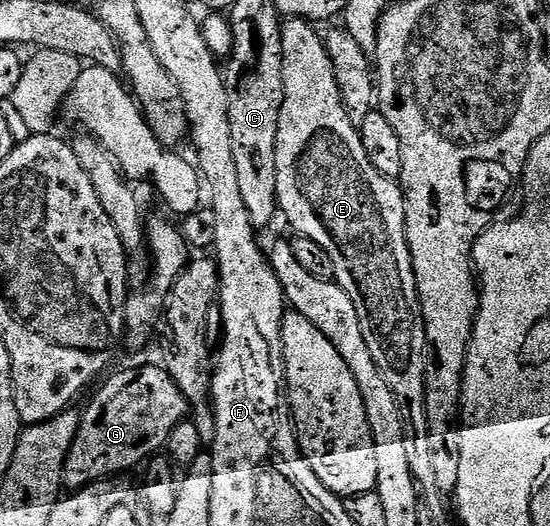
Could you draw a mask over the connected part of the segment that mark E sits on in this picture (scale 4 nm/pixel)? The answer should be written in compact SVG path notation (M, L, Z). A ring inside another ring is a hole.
M293 18L282 23L282 35L281 42L283 42L283 47L281 47L281 53L283 56L283 103L281 104L281 116L279 117L279 123L277 124L277 144L275 145L275 151L277 152L277 200L279 205L277 207L278 213L283 214L287 217L287 222L300 234L303 238L308 238L315 246L320 246L321 249L327 253L327 258L329 260L329 266L332 271L334 271L341 264L349 264L349 254L375 254L375 244L393 244L393 206L397 206L399 201L403 198L403 187L399 185L398 181L394 178L387 178L381 172L373 166L373 164L368 160L366 150L363 147L362 136L360 131L357 129L356 123L353 121L350 114L347 113L345 104L343 103L343 97L341 92L337 88L337 80L335 79L335 73L333 72L333 64L331 63L331 57L327 55L327 44L322 33L318 34L316 27L312 23L308 22L304 18Z

